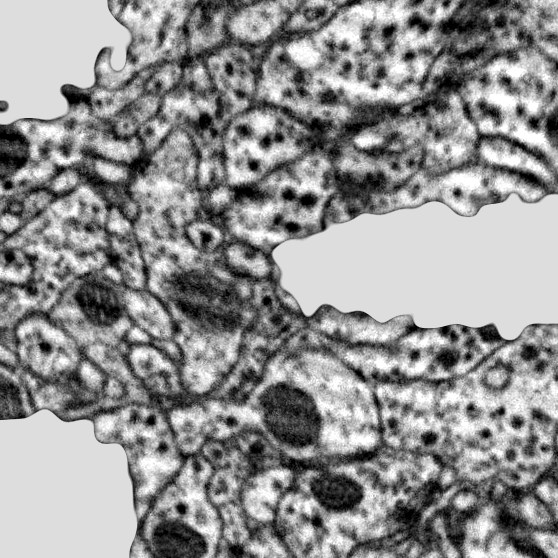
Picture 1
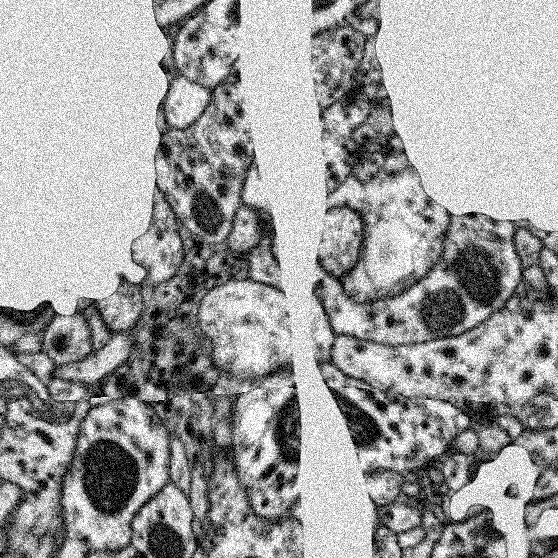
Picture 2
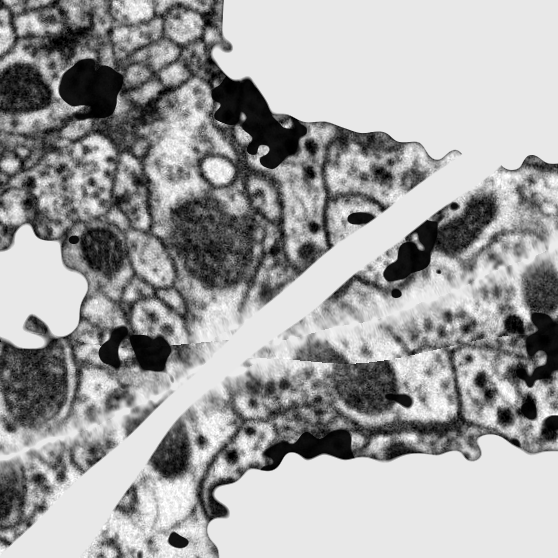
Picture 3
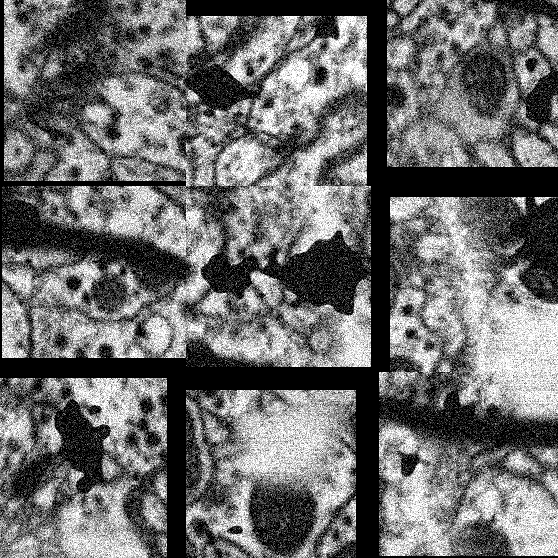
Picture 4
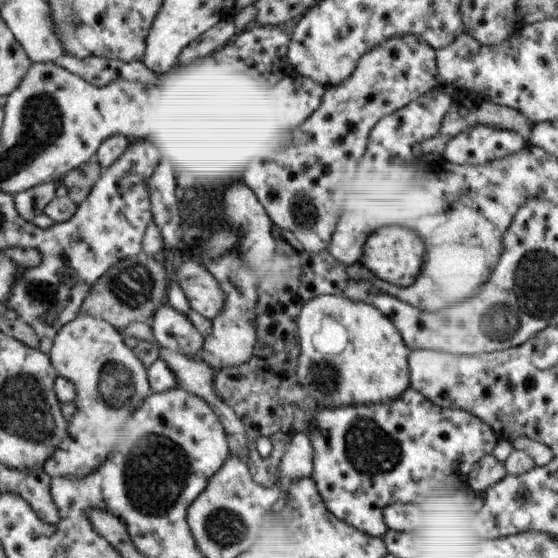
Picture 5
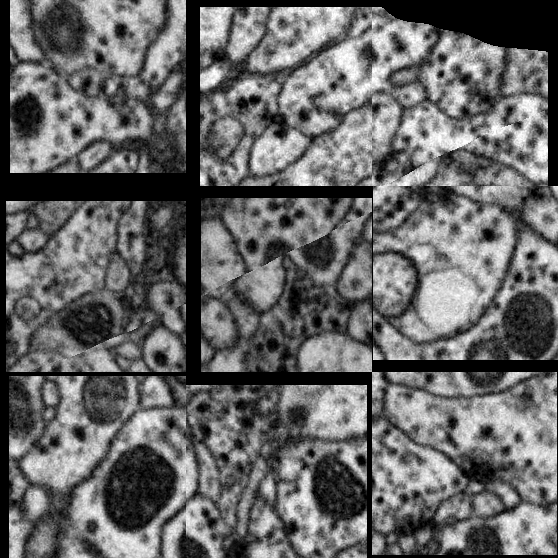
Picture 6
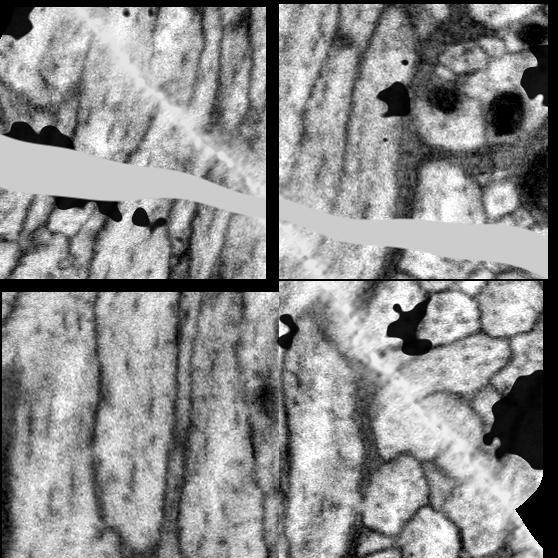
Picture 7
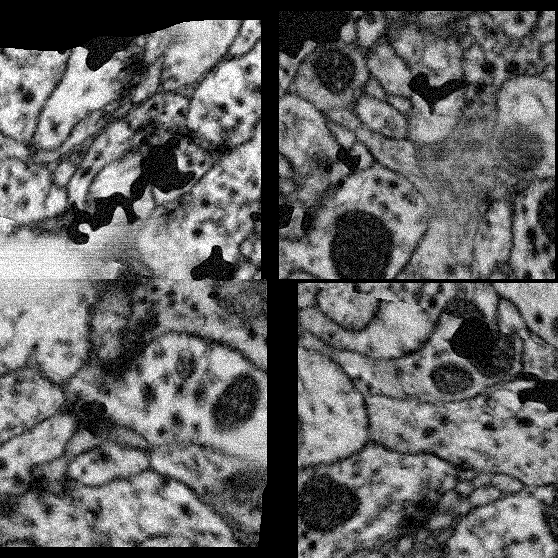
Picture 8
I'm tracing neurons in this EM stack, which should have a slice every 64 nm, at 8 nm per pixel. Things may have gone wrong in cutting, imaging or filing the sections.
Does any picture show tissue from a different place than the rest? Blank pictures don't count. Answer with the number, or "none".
7

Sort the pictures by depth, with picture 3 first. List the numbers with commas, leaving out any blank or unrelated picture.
3, 1, 4, 8, 5, 6, 2

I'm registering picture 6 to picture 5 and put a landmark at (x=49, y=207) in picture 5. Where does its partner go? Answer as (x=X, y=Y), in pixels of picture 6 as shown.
(x=16, y=236)

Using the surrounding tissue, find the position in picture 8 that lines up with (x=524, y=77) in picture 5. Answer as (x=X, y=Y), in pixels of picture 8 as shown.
(x=150, y=396)

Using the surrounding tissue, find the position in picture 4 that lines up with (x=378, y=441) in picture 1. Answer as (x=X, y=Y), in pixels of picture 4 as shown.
(x=1, y=391)

